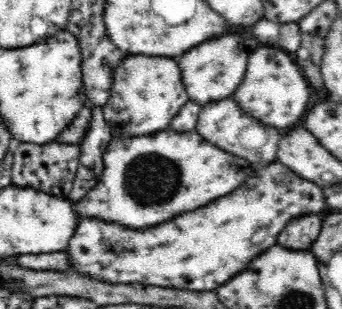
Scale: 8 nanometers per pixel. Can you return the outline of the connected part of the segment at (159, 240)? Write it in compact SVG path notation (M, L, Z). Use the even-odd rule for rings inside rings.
M277 161L260 167L254 175L243 181L232 193L220 196L202 209L192 213L174 217L164 225L156 225L156 229L140 229L139 232L101 221L100 219L79 216L76 233L69 239L68 254L71 270L83 273L90 279L108 281L108 283L140 283L158 285L160 287L192 290L193 292L212 291L225 284L231 277L237 276L248 267L256 255L260 255L268 247L276 245L276 237L284 229L284 225L300 215L320 213L326 209L324 193L318 185L304 181L284 164ZM259 229L266 229L266 237L259 244L252 243L252 235Z

